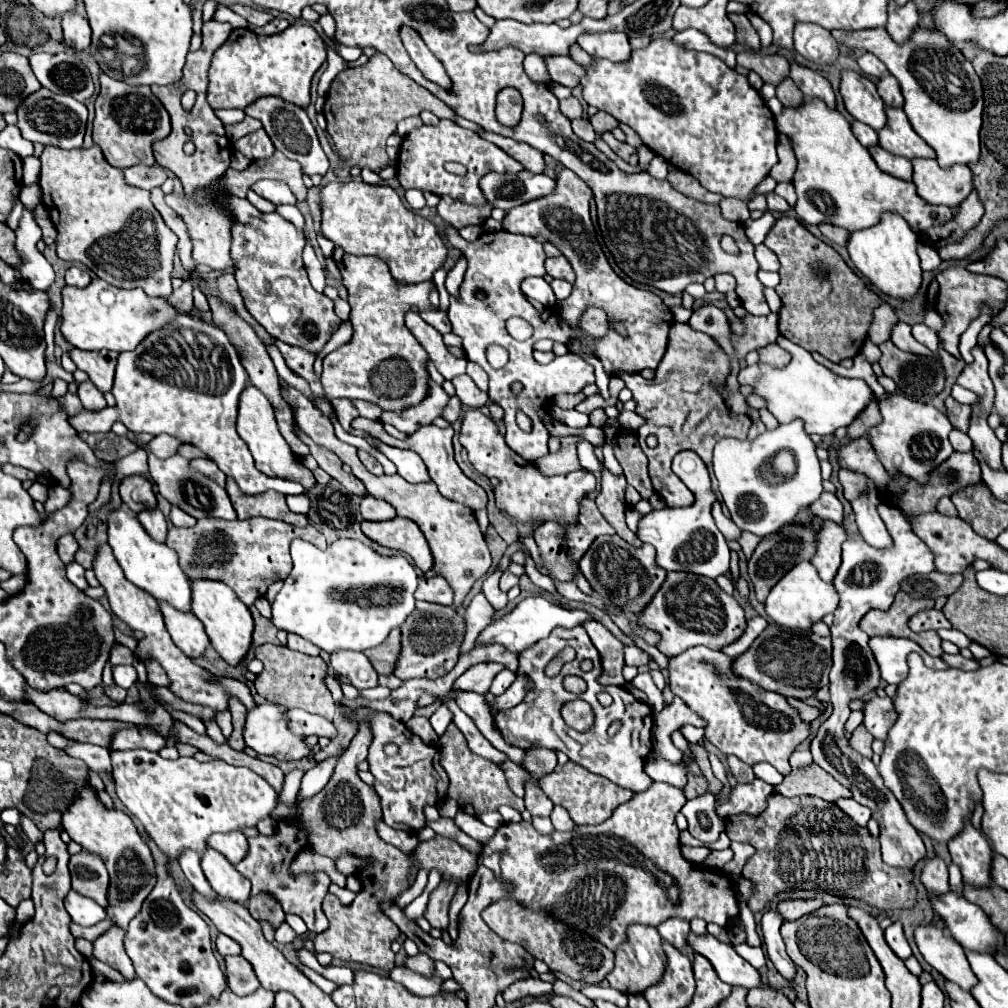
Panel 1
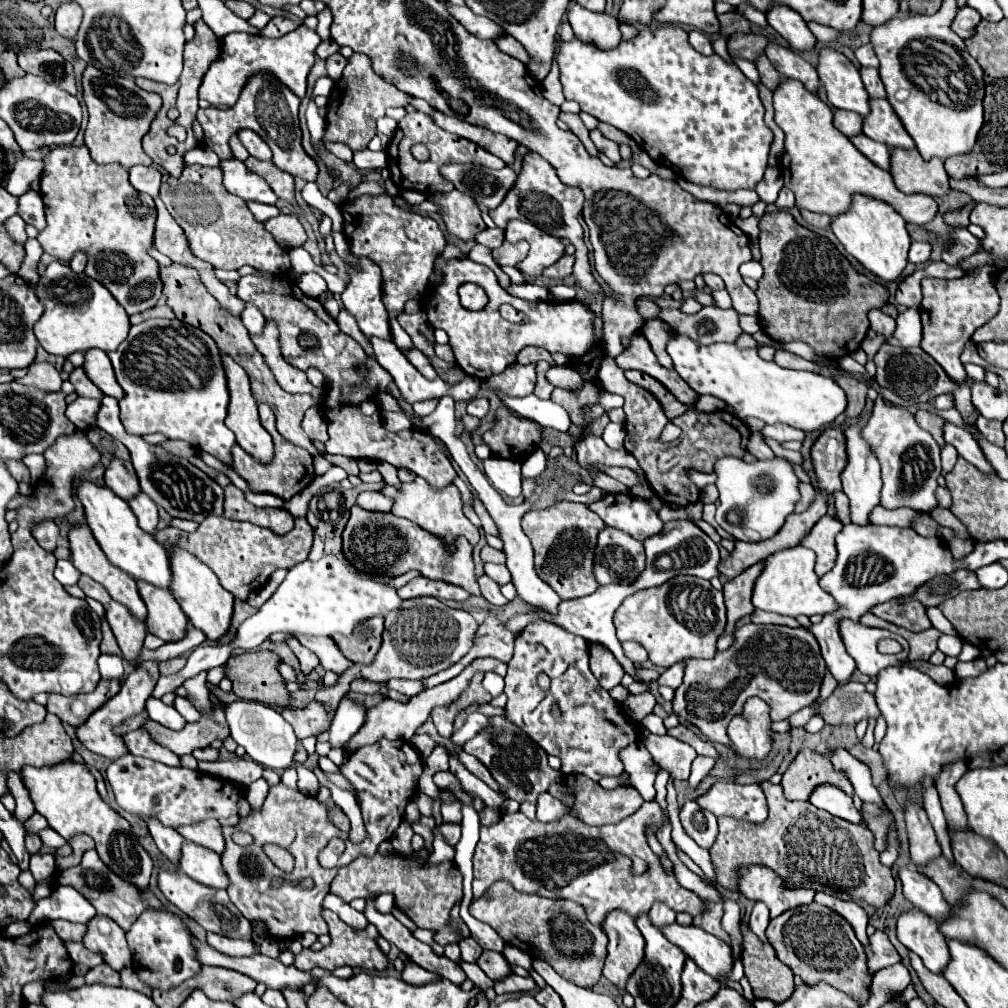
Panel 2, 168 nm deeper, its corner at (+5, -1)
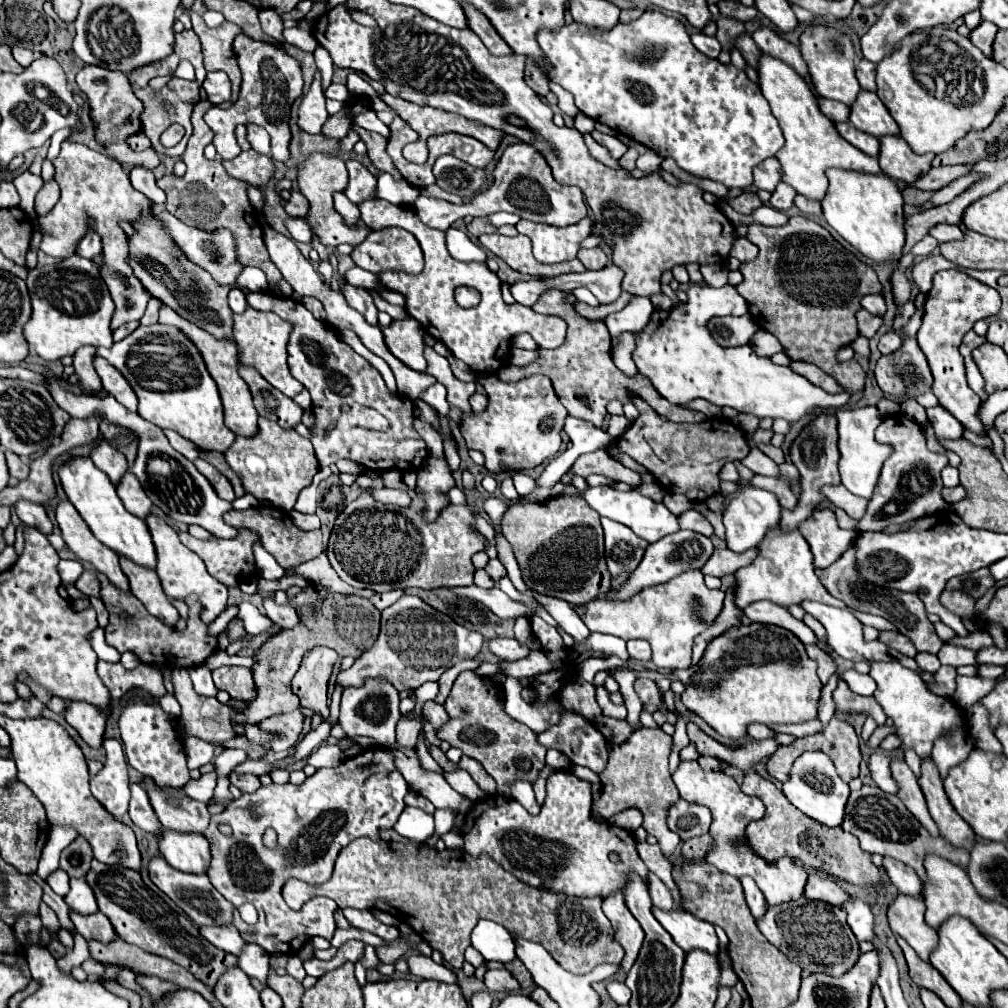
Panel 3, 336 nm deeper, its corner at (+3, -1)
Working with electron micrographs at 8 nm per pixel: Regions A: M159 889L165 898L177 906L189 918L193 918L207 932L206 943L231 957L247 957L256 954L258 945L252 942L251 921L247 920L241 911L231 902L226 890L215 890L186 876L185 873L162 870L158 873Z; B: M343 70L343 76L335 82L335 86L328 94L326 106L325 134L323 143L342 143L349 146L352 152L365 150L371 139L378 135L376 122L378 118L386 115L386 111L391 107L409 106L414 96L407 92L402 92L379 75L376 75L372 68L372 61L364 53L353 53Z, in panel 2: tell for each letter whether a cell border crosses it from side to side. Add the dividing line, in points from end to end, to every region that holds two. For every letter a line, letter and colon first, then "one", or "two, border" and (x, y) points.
A: two, border (207, 932), (211, 931), (232, 938), (250, 938)
B: one

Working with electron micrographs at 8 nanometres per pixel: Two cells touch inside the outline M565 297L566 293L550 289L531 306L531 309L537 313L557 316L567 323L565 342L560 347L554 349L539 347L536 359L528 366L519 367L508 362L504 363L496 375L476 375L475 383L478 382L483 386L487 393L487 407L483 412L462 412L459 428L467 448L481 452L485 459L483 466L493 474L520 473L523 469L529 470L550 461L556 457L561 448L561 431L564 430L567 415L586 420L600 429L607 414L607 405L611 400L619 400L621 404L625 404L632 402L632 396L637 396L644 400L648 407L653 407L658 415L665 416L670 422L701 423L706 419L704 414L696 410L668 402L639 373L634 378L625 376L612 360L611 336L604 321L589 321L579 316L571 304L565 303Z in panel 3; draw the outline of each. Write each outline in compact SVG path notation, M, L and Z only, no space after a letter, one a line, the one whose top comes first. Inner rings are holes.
M550 289L532 304L531 309L537 313L549 316L557 316L567 323L565 342L560 347L545 349L539 347L534 362L528 366L514 366L511 363L504 363L504 366L496 372L496 376L504 382L517 382L523 378L541 374L550 379L557 399L562 404L568 415L577 419L586 420L601 428L607 414L607 405L611 400L619 400L621 404L632 402L632 396L644 400L648 407L653 407L658 415L665 416L670 422L676 423L701 423L706 416L696 410L691 410L684 405L671 404L660 396L650 386L649 381L639 373L634 378L625 376L612 360L611 336L604 321L589 321L579 314L571 304L565 303L566 293Z
M537 374L509 383L496 375L476 375L474 381L487 393L487 407L483 412L462 412L459 428L467 448L483 454L483 466L489 472L520 473L556 457L568 412L557 399L550 379Z

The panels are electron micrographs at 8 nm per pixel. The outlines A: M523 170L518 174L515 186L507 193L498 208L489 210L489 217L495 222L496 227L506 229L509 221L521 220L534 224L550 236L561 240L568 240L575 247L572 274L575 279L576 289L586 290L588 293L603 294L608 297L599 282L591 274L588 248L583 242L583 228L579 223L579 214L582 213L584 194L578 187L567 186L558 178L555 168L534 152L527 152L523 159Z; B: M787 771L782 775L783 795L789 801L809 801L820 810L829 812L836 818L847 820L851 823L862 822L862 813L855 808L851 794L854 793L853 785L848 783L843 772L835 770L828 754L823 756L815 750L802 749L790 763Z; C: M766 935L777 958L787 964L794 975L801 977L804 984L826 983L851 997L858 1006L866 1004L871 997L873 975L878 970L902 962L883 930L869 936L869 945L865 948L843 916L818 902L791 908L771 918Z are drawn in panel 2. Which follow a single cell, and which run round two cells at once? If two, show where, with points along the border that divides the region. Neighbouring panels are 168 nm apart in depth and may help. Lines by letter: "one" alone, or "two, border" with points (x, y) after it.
A: one
B: two, border (850, 795), (833, 784), (822, 783), (810, 794), (809, 800)
C: two, border (865, 948), (867, 970), (872, 975)

